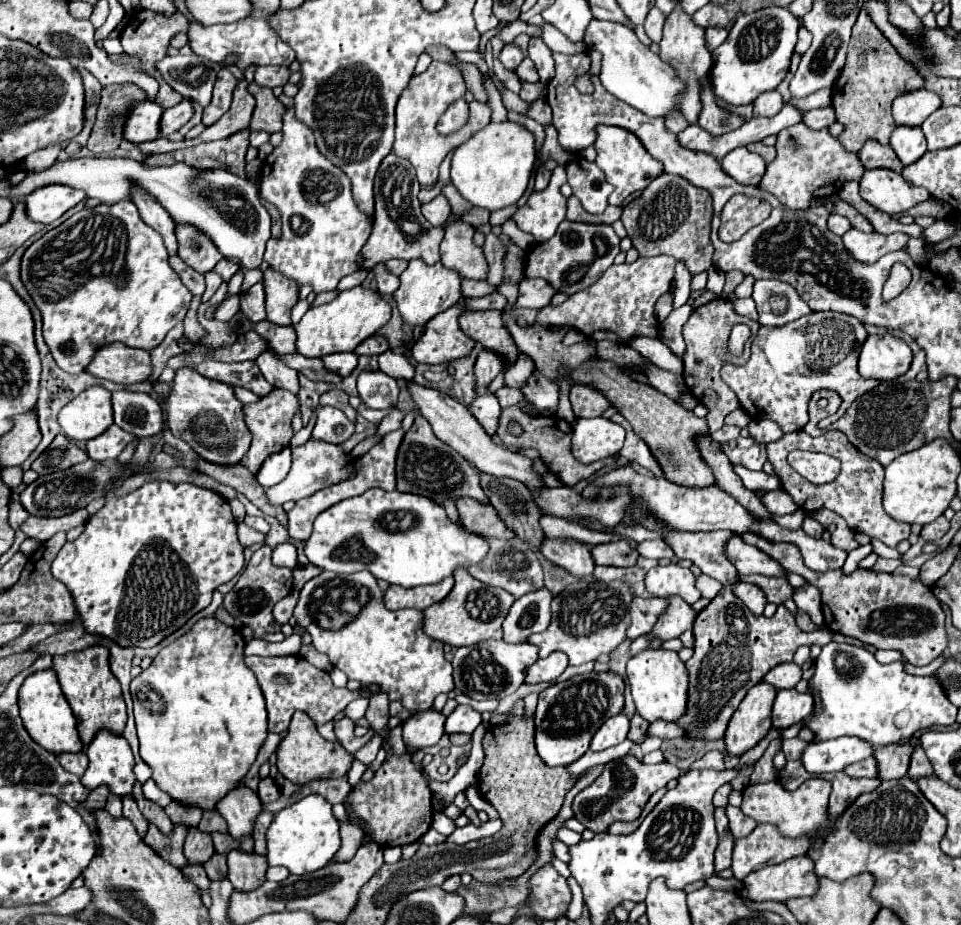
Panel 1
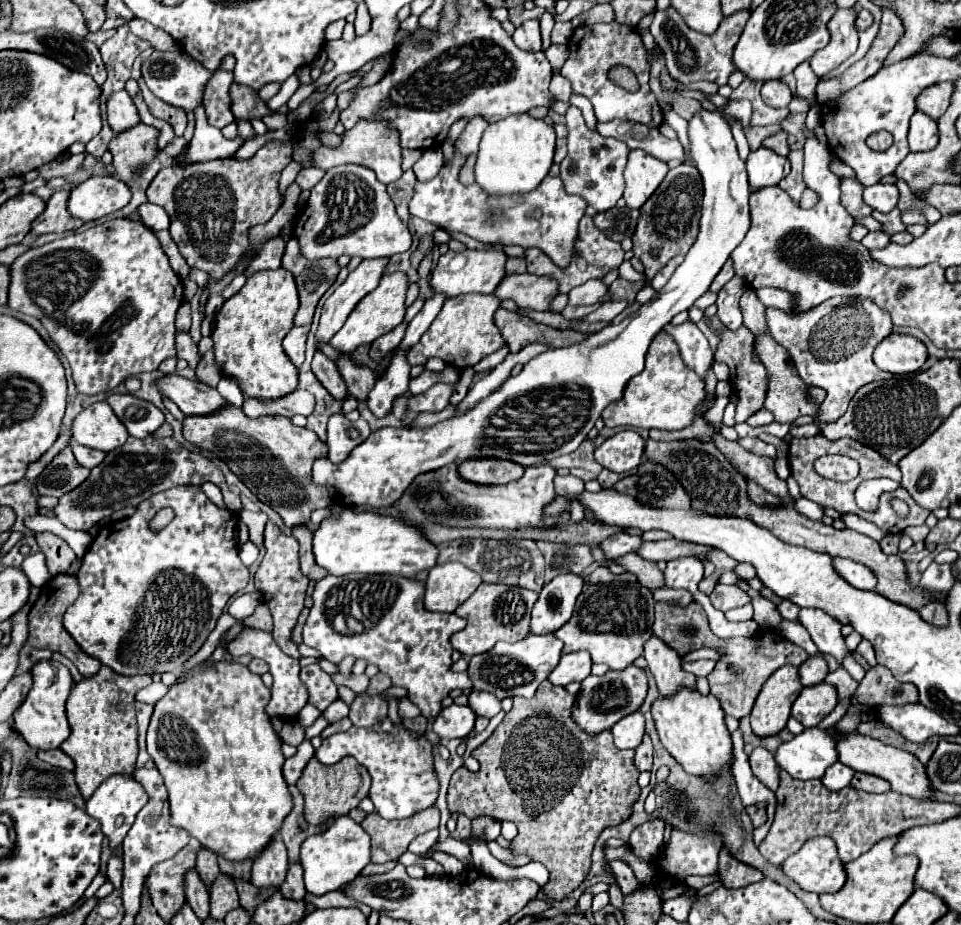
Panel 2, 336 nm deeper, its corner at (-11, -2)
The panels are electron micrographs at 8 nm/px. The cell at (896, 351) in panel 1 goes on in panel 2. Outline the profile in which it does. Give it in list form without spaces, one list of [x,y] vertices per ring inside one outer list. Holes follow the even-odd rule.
[[[890,333],[876,349],[874,363],[888,373],[904,375],[918,371],[928,359],[926,345],[910,335]]]

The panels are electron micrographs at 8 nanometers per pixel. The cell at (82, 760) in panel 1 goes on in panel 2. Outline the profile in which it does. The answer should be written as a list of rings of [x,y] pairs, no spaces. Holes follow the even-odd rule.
[[[50,749],[50,751],[38,751],[38,757],[44,759],[46,763],[52,763],[54,767],[62,767],[62,769],[74,769],[74,761],[62,751],[62,749]]]

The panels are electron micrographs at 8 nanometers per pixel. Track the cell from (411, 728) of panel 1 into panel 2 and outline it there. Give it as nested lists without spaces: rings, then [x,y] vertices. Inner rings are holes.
[[[450,705],[440,711],[440,715],[434,719],[432,729],[440,739],[464,739],[474,729],[474,711],[470,707]]]

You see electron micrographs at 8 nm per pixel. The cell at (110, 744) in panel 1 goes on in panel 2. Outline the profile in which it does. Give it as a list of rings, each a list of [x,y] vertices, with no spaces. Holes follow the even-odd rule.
[[[134,773],[132,775],[110,775],[108,779],[104,779],[104,783],[98,787],[98,791],[86,801],[86,813],[94,819],[100,821],[102,825],[102,833],[110,839],[110,847],[118,847],[122,843],[122,839],[126,837],[128,829],[134,823],[134,817],[138,815],[138,811],[146,805],[148,795],[144,791],[144,787],[140,783],[136,783]]]

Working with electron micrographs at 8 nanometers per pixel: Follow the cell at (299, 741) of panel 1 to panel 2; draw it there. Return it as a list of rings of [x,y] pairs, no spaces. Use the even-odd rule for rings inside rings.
[[[344,757],[334,765],[324,765],[318,759],[310,759],[308,765],[302,771],[302,777],[298,779],[296,787],[304,795],[304,817],[308,823],[322,823],[326,817],[338,817],[346,815],[350,809],[358,807],[360,799],[368,795],[370,789],[370,775],[366,767],[360,767],[356,759]]]

